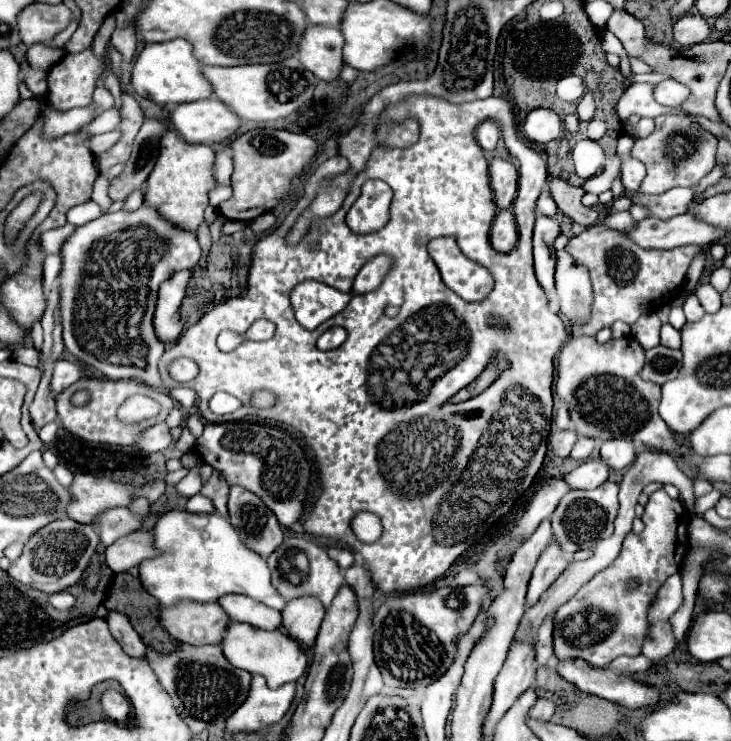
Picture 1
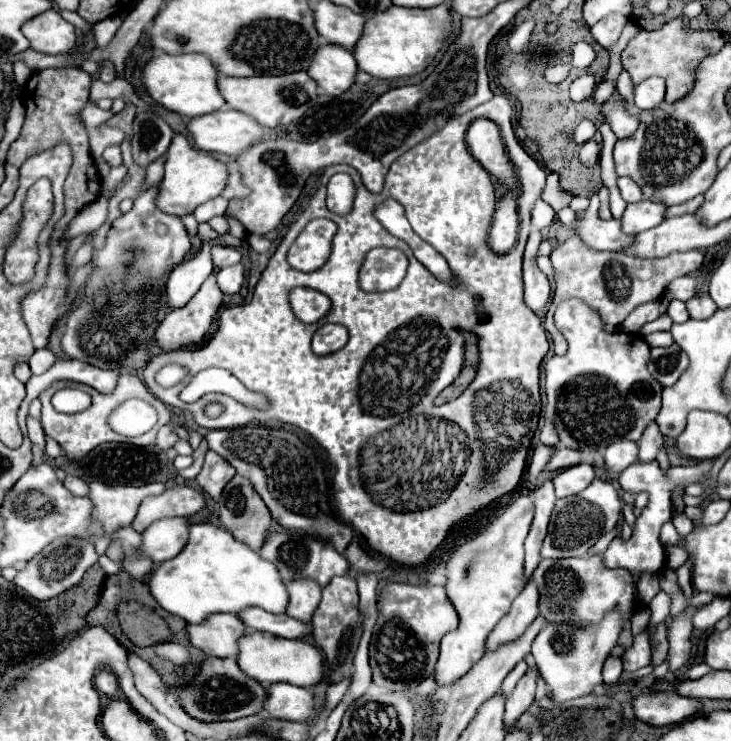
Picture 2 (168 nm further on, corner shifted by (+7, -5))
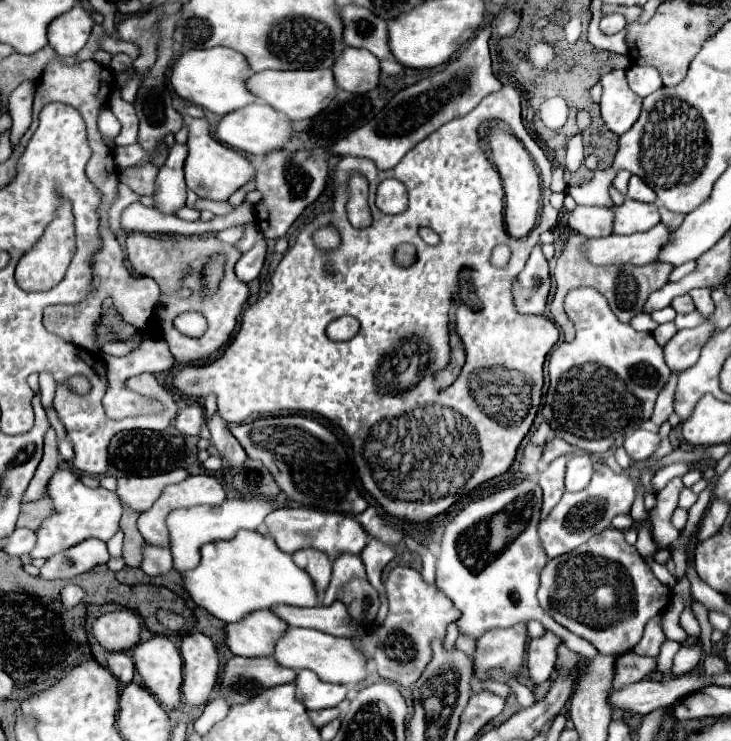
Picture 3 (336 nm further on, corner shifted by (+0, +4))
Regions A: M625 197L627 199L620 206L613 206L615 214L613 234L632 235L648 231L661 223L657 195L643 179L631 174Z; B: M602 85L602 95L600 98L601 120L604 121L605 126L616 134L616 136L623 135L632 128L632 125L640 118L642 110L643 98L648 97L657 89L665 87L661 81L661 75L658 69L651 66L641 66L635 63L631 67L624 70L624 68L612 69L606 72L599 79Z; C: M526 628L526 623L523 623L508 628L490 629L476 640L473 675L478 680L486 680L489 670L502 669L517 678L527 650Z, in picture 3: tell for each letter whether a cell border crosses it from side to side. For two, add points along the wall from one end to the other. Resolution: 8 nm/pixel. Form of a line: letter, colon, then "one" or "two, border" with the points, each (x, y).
A: two, border (627, 198), (644, 202), (656, 202)
B: two, border (625, 70), (627, 85), (642, 98)
C: one

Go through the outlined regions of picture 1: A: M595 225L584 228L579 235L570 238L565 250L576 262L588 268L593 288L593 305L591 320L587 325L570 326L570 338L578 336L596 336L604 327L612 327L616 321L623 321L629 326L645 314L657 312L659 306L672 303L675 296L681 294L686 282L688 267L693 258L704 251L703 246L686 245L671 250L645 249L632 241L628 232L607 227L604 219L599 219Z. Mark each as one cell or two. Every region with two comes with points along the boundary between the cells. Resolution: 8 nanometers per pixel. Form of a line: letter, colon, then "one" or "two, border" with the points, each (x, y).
A: one

